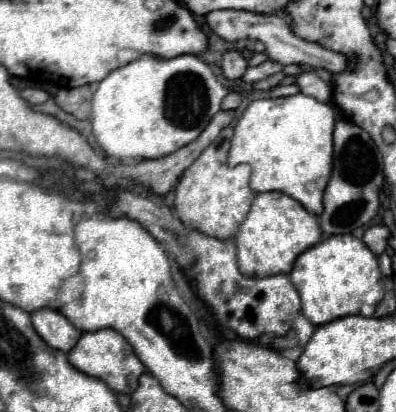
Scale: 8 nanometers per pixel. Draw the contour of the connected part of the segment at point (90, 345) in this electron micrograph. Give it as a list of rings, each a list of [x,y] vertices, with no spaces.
[[[114,329],[82,333],[78,343],[70,349],[68,361],[72,361],[72,365],[82,373],[102,379],[114,393],[128,393],[128,395],[134,393],[138,379],[144,373],[144,365],[140,363],[136,353],[132,353],[132,347],[128,345],[128,341],[124,341],[124,337],[120,337],[120,333],[116,333]]]

